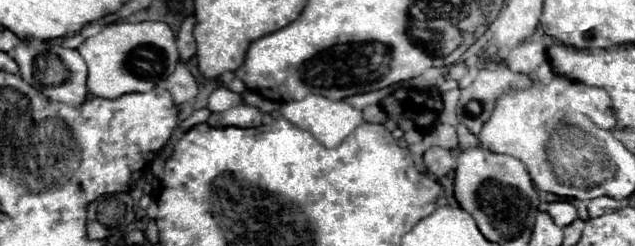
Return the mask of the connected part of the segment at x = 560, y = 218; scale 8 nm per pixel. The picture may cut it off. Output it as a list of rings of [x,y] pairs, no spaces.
[[[553,201],[547,205],[547,215],[557,227],[565,227],[575,219],[575,209],[567,201]]]

